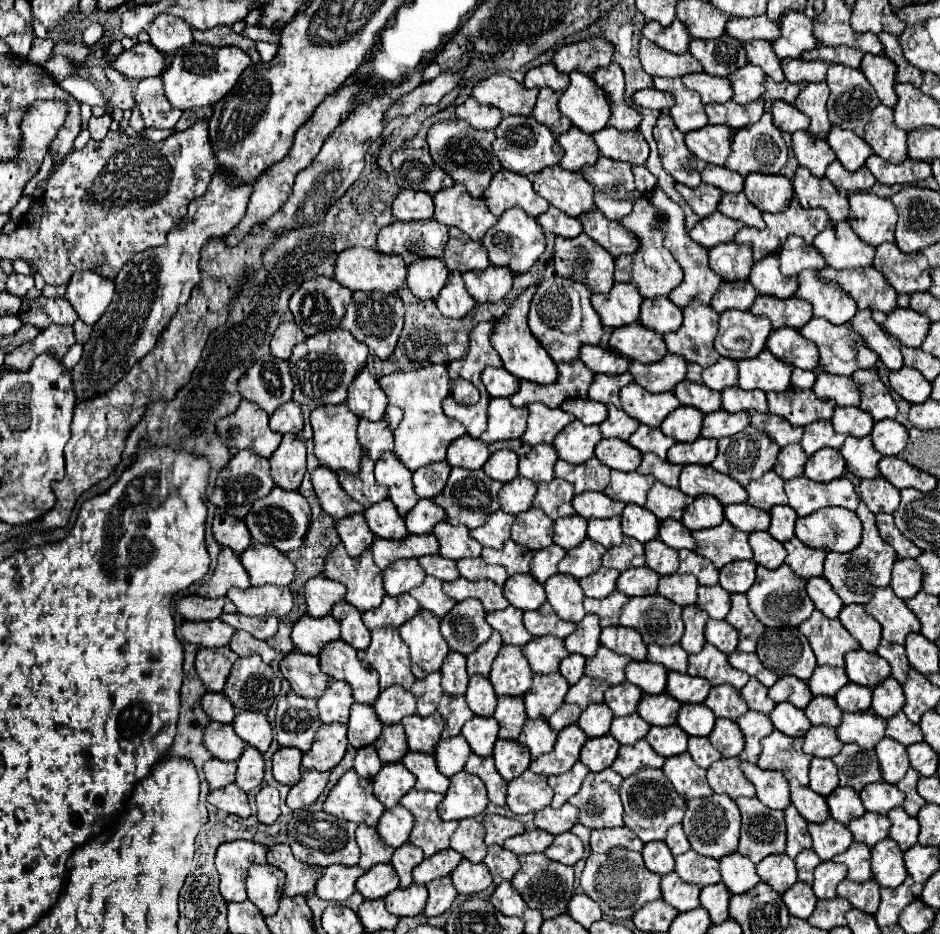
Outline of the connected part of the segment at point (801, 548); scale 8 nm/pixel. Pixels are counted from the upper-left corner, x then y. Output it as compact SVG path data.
M793 536L789 542L783 544L787 550L785 564L793 568L793 572L801 578L813 578L813 576L823 576L823 560L825 560L825 550L815 550L805 546L797 536Z

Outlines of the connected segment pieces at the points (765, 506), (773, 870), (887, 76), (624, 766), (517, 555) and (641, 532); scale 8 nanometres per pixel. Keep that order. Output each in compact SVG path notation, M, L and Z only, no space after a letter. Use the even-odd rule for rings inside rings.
M769 470L759 480L753 480L747 484L747 492L749 492L747 502L753 504L755 508L769 512L777 504L787 504L783 486L785 486L785 480L781 480L781 476L777 476L777 472Z
M773 854L773 856L763 858L757 864L757 874L777 894L783 894L787 888L791 888L797 882L795 860L791 860L787 854Z
M865 54L863 62L861 62L861 72L865 74L865 78L871 82L871 86L875 88L879 100L885 106L895 106L897 104L897 94L893 90L895 86L895 64L879 54Z
M639 740L633 746L621 746L619 748L619 756L613 762L613 770L617 774L621 774L623 778L635 774L639 768L643 766L651 766L651 768L661 768L665 762L663 756L657 756L657 752L653 752L653 748L647 744L647 740Z
M507 540L505 546L501 550L493 550L493 548L483 548L481 558L487 564L501 564L507 568L507 574L519 574L519 572L529 572L529 562L531 562L533 552L527 550L521 544L515 544L513 540Z
M627 504L621 514L621 528L623 528L625 536L635 538L645 544L645 542L657 538L659 520L647 508L637 506L637 504Z

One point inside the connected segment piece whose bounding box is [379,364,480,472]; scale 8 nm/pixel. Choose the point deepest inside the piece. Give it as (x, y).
(422, 437)

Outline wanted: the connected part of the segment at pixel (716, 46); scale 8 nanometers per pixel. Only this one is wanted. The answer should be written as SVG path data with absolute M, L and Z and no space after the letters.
M727 34L717 40L691 40L689 52L701 62L703 70L713 76L729 76L747 64L741 42Z

